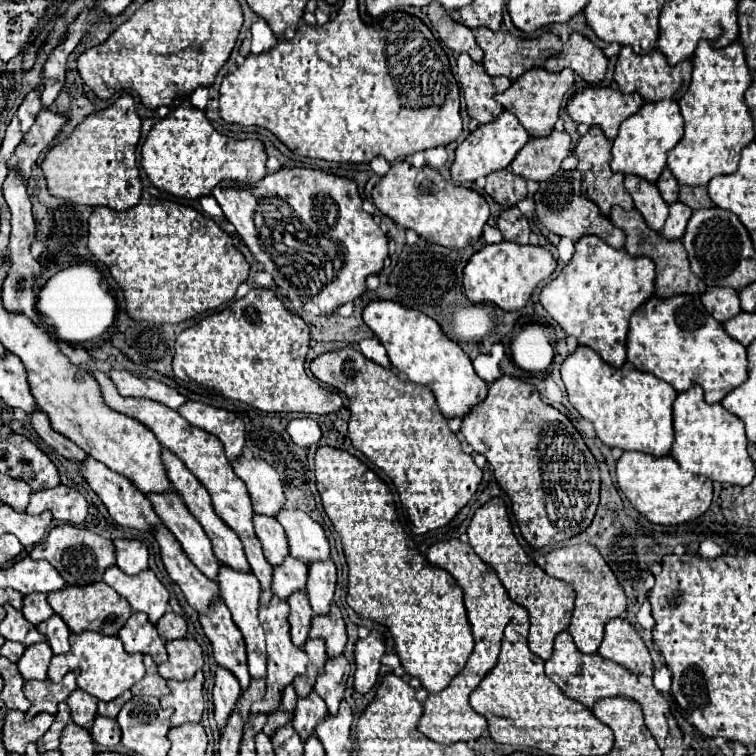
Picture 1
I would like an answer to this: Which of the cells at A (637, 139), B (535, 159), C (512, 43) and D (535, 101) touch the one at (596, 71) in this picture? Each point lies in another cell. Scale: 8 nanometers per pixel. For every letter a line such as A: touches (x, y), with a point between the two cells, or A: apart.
A: apart
B: apart
C: touches (555, 53)
D: touches (561, 70)

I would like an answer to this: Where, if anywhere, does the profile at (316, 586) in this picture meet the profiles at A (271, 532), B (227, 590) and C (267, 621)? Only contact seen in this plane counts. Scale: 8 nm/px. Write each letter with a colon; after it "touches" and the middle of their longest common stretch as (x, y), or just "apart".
A: apart
B: apart
C: apart

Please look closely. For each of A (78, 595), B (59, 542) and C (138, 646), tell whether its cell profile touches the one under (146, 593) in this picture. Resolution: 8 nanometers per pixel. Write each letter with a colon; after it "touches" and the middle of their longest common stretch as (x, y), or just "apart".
A: touches (118, 594)
B: touches (106, 569)
C: touches (146, 614)

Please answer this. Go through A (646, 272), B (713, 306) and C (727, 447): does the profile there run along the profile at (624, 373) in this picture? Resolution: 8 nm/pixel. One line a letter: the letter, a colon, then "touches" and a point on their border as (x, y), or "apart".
A: touches (602, 357)
B: apart
C: touches (672, 422)

